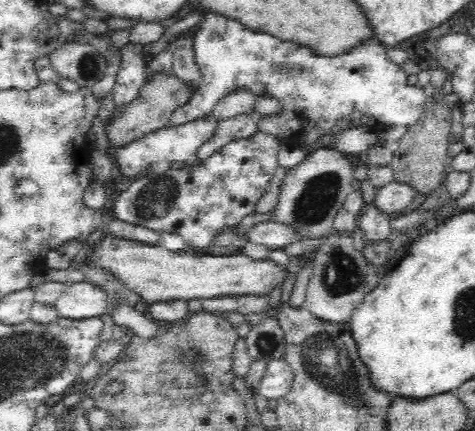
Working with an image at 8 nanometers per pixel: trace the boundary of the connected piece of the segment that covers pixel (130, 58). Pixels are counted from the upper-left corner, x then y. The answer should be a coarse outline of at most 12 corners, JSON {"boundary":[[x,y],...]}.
{"boundary":[[128,42],[110,96],[134,101],[147,82],[142,46]]}

